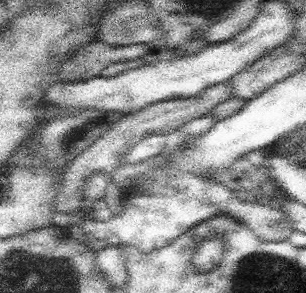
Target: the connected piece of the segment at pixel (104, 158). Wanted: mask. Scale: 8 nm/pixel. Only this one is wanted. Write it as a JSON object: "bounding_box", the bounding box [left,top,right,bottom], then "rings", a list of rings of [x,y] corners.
{"bounding_box":[54,81,234,213],"rings":[[[228,81],[209,87],[198,97],[176,98],[173,100],[159,102],[140,112],[130,113],[122,117],[121,121],[114,123],[110,131],[98,137],[96,141],[86,151],[83,151],[67,165],[66,172],[62,176],[62,186],[58,190],[56,202],[54,202],[54,213],[77,213],[81,210],[80,203],[83,200],[83,188],[88,178],[98,173],[108,173],[114,175],[118,167],[122,165],[122,160],[126,159],[132,146],[142,141],[144,137],[154,134],[170,134],[178,127],[188,123],[191,119],[208,116],[216,105],[220,105],[228,98],[234,97],[232,85]]]}

